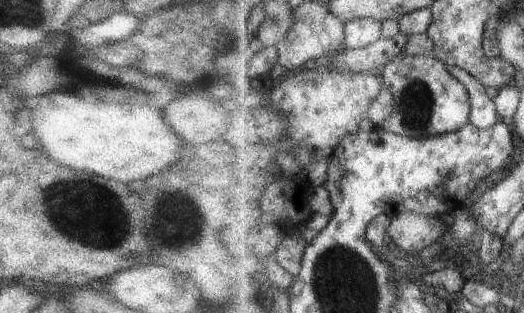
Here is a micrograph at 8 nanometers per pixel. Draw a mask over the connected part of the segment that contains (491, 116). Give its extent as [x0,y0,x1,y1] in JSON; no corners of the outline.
[447,65,500,130]

